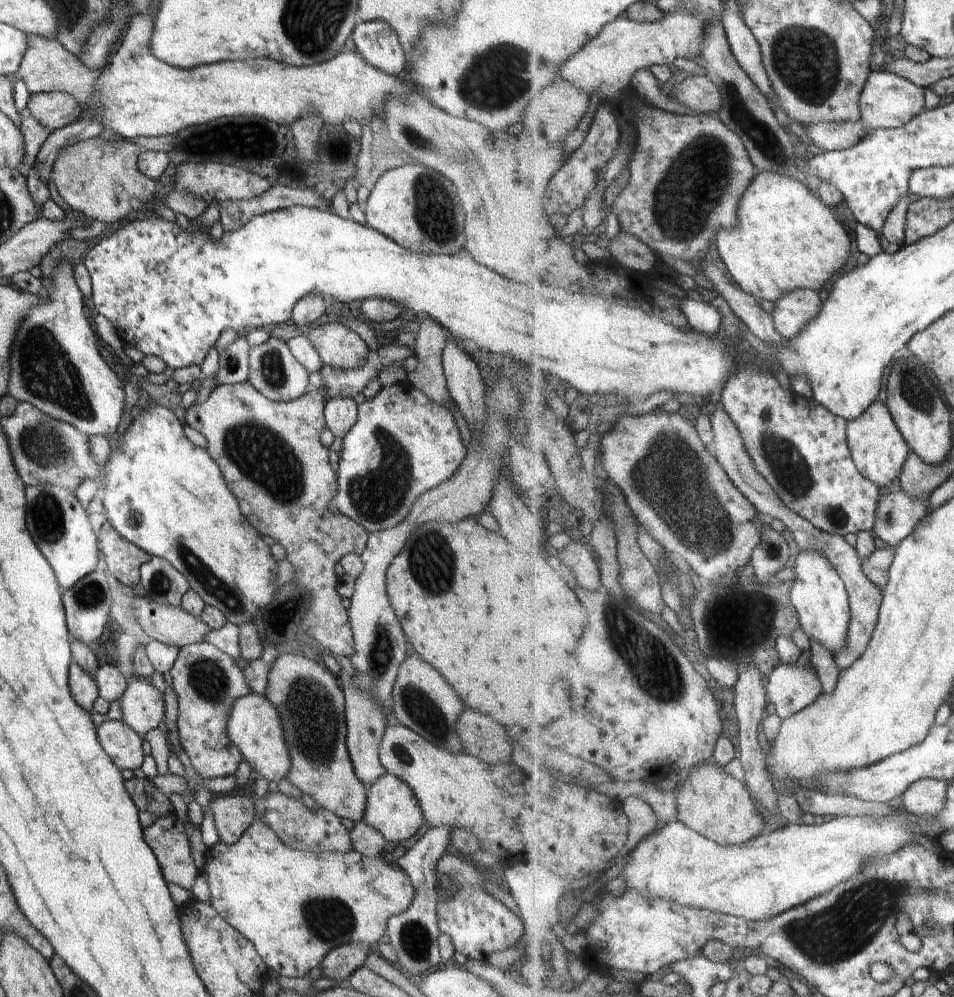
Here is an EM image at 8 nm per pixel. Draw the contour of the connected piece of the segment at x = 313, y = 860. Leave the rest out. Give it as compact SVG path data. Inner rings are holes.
M257 815L255 816L254 823L248 827L248 830L240 837L240 840L236 841L236 844L229 845L219 842L213 847L207 847L201 874L205 876L208 882L208 888L210 888L210 905L218 912L218 916L222 920L226 920L234 930L237 930L240 934L244 934L254 944L256 952L258 952L260 958L266 963L266 966L270 970L275 970L279 977L306 977L308 972L321 966L321 962L328 952L334 950L334 948L338 948L338 946L346 946L346 944L368 944L368 946L371 946L371 944L376 944L375 942L385 940L388 919L391 916L406 912L414 900L414 888L412 888L408 874L404 870L398 870L393 865L392 860L382 856L370 858L353 850L346 852L346 854L334 852L316 854L315 852L308 852L308 850L291 849L288 848L288 845L280 842L276 833L264 820L260 820Z

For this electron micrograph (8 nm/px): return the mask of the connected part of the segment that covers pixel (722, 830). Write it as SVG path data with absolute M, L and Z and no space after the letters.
M715 760L698 765L698 770L692 772L686 784L680 786L678 810L678 820L724 846L746 844L766 831L762 808L755 796L752 796L751 789L726 772Z

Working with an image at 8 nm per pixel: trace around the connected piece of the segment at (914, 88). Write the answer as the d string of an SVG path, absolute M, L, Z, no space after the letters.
M874 71L864 89L861 107L863 108L862 121L872 130L900 128L910 124L916 116L925 111L926 92L924 87L896 73Z

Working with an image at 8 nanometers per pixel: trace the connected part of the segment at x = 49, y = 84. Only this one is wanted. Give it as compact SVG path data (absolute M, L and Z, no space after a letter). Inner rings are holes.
M26 33L28 40L28 50L22 57L16 76L26 84L30 94L48 94L49 92L67 92L72 95L77 102L92 113L102 116L102 104L90 104L92 94L94 94L94 84L102 76L103 70L90 70L86 68L77 56L70 54L58 40L36 36L36 34Z

